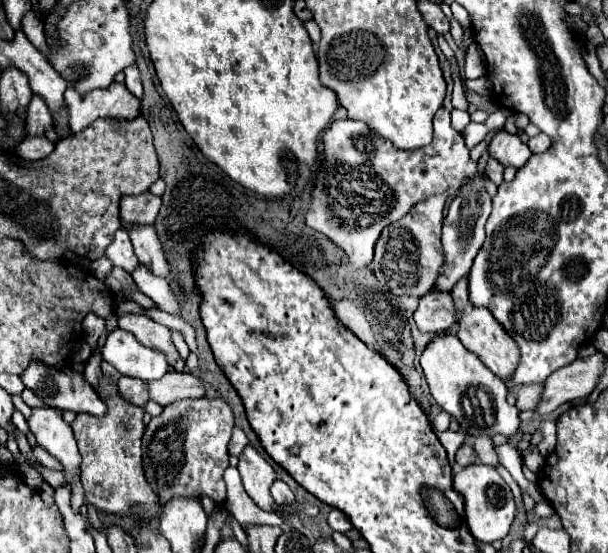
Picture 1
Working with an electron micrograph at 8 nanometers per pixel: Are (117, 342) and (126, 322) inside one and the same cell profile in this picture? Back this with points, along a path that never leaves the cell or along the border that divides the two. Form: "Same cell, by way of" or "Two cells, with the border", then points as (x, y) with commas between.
Two cells, with the border (118, 328), (130, 332), (143, 346), (162, 351), (163, 354), (166, 354), (167, 362), (171, 366)

